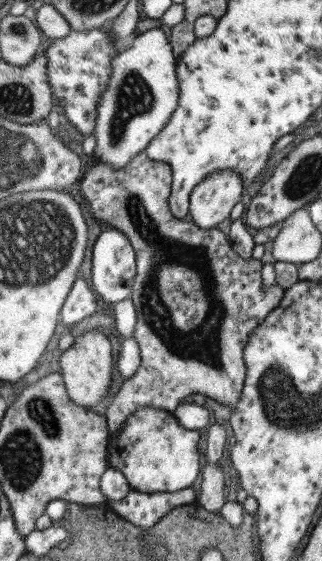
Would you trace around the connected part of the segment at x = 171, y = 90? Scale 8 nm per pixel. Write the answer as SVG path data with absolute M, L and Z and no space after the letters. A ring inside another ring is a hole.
M165 28L150 29L136 36L130 48L120 49L112 58L112 76L108 78L110 82L104 94L100 94L93 132L96 138L93 155L100 163L107 164L114 171L124 169L172 118L180 96L177 59Z

